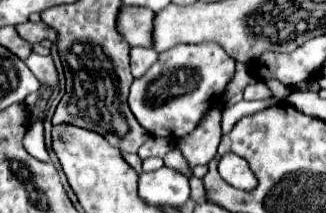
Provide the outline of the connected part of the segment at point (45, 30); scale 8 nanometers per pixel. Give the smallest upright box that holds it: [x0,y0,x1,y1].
[16,23,56,45]

